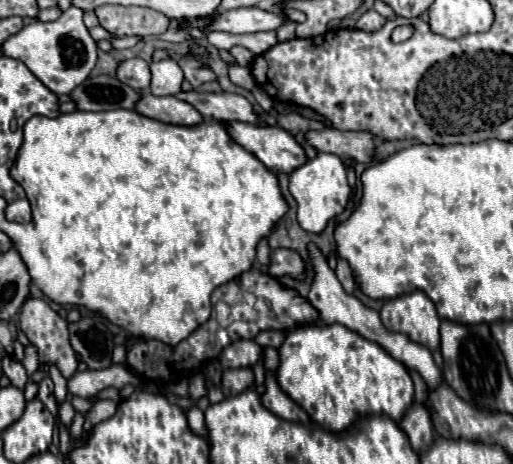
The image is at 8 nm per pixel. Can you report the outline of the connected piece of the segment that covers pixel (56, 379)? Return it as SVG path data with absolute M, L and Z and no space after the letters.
M55 365L49 367L49 375L51 375L53 383L55 383L55 391L53 391L55 393L55 401L57 401L57 405L61 405L65 401L65 397L67 397L67 379L61 375Z

